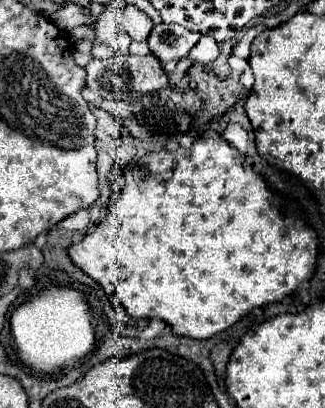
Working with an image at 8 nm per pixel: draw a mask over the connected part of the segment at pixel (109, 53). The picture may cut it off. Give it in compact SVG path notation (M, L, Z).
M93 41L93 57L99 57L99 59L109 59L109 57L113 57L115 55L115 51L107 45L107 43L103 43L103 41Z

